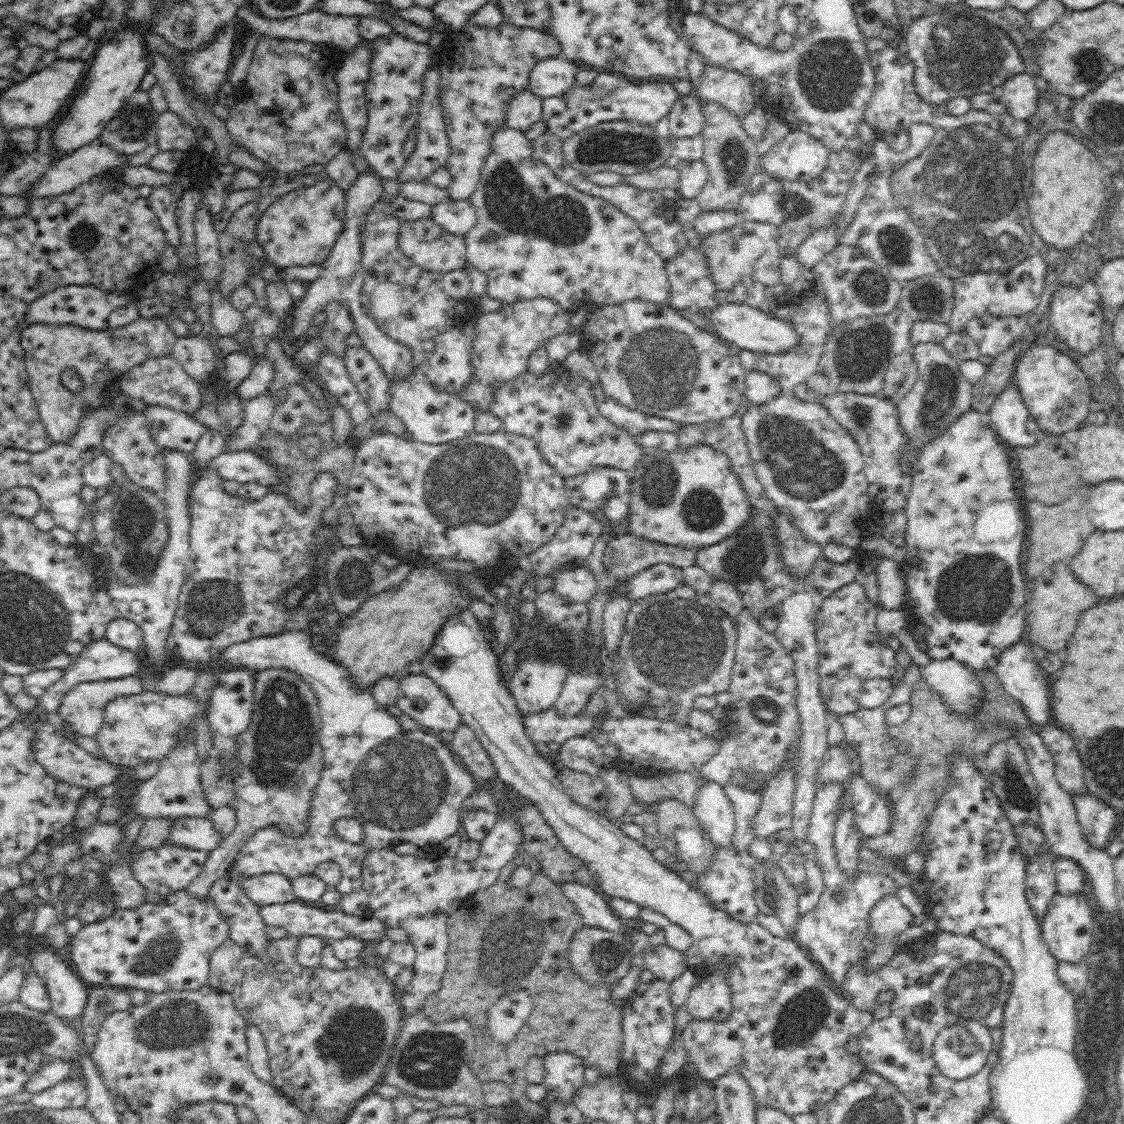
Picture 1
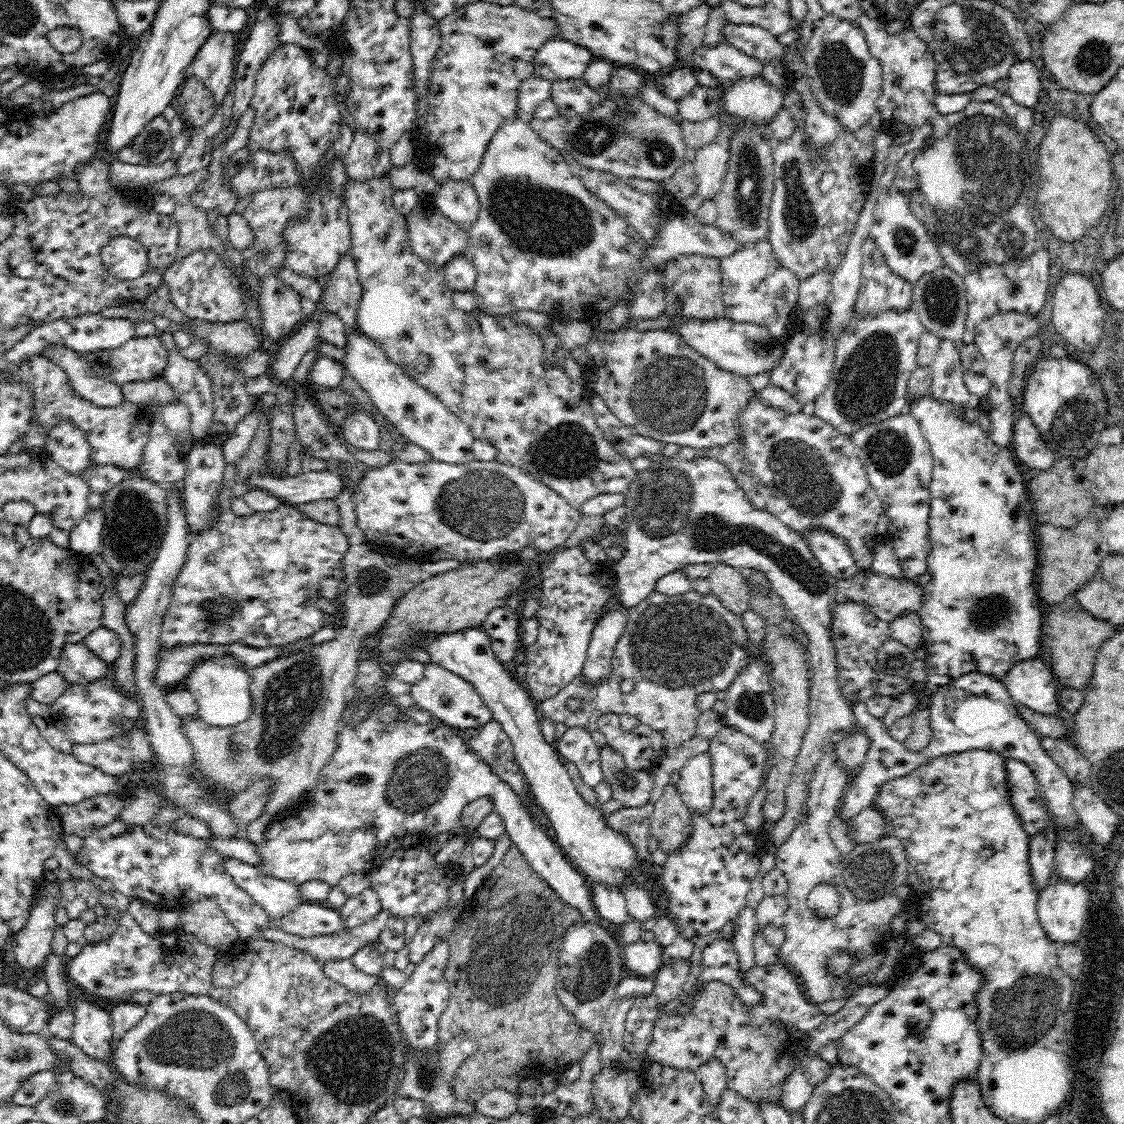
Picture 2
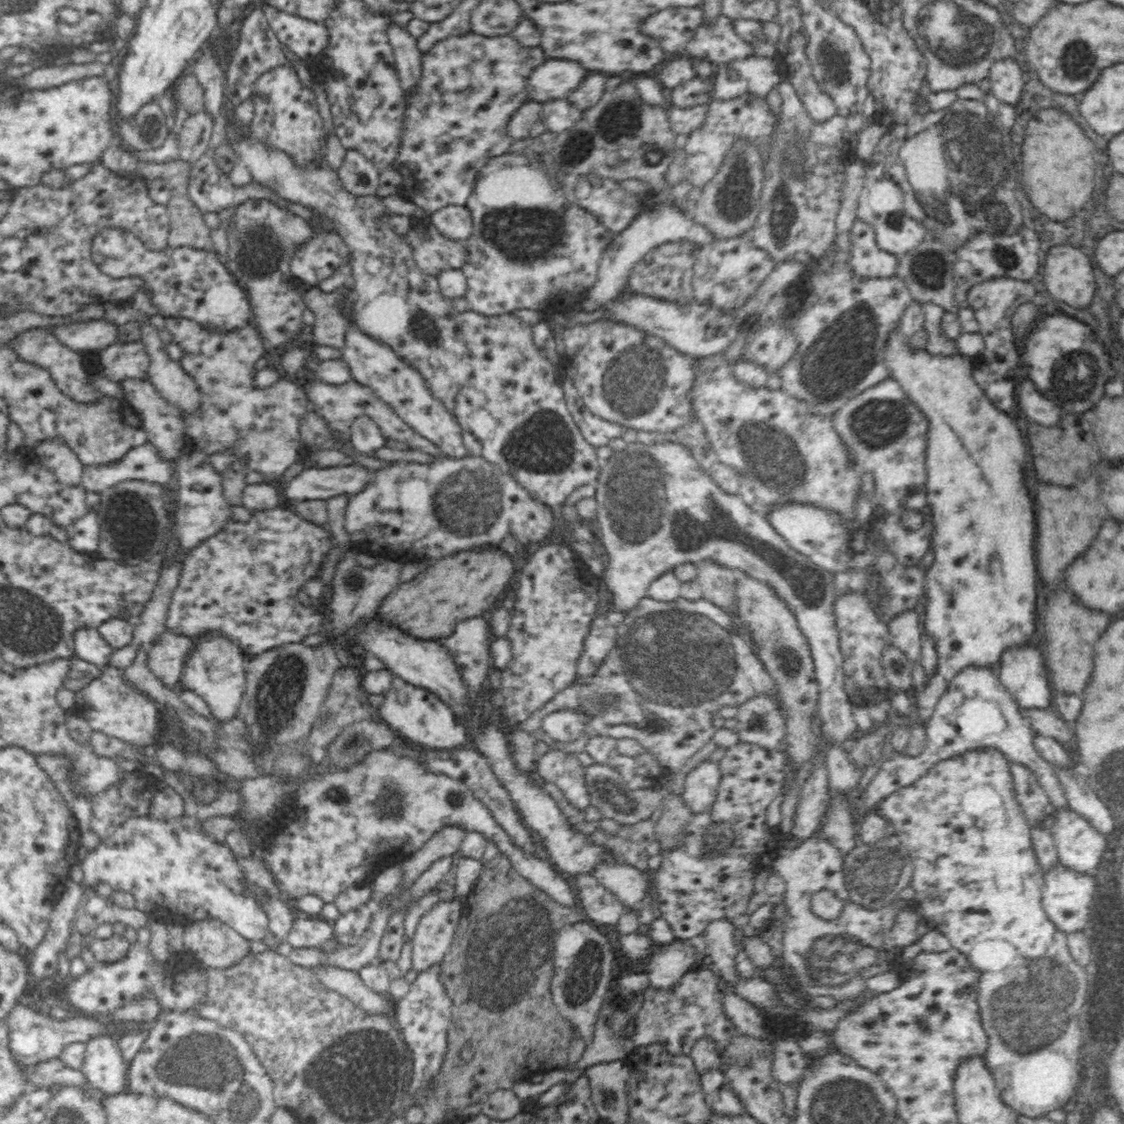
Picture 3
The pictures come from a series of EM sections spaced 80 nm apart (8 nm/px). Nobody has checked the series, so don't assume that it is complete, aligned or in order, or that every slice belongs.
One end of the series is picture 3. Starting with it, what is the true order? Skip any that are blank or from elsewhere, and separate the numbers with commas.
3, 2, 1

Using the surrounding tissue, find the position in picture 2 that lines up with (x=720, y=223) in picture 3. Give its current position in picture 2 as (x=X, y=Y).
(x=739, y=242)

